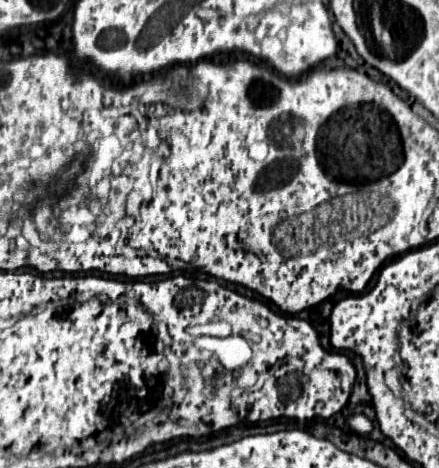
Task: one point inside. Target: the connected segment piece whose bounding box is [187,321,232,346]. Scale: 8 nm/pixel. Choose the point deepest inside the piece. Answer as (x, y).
(221, 329)

